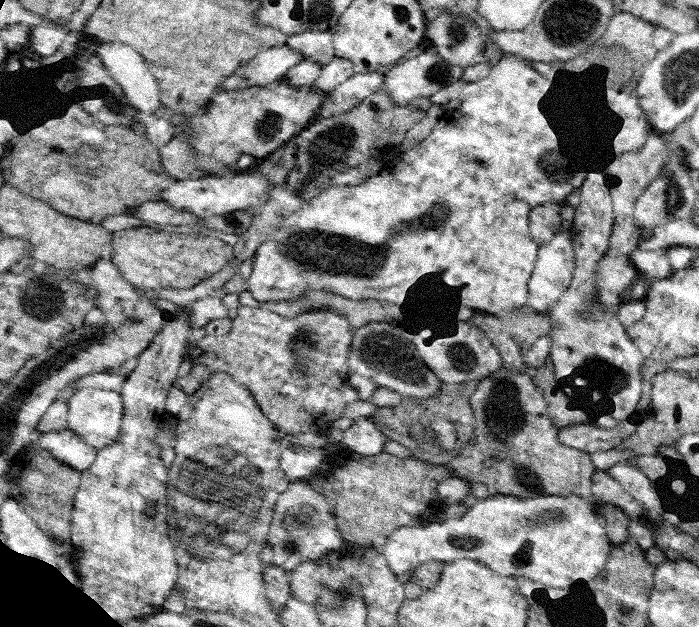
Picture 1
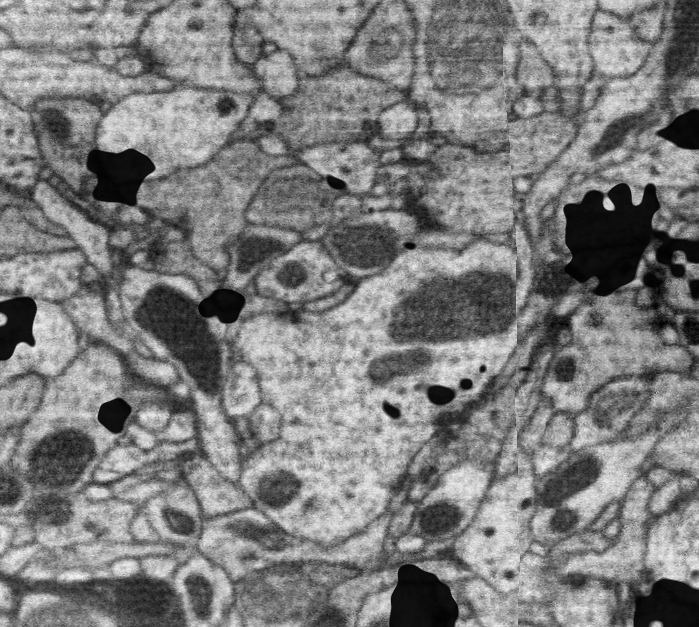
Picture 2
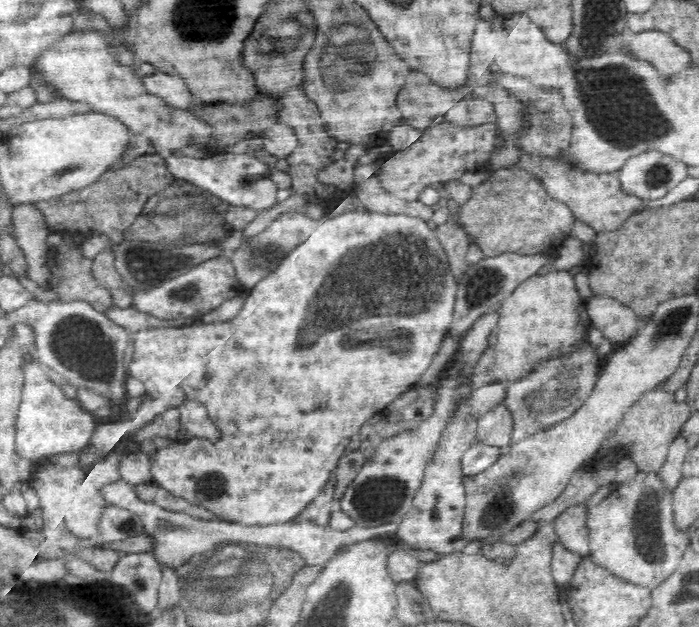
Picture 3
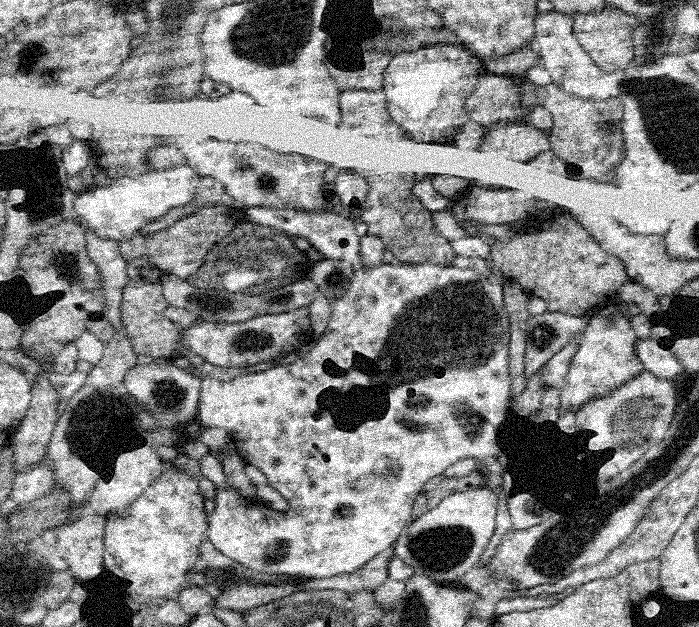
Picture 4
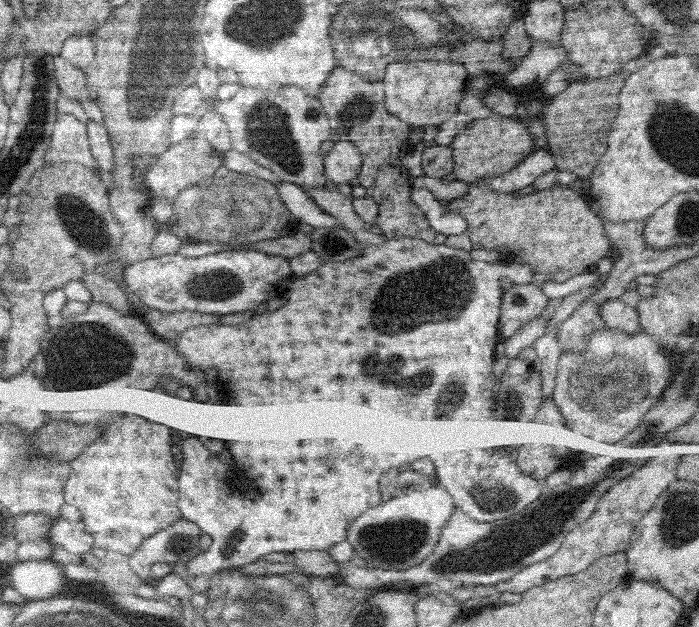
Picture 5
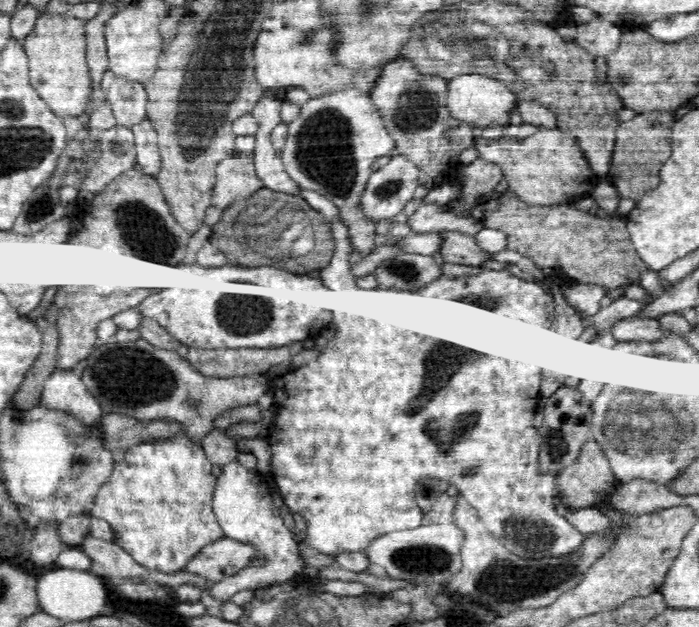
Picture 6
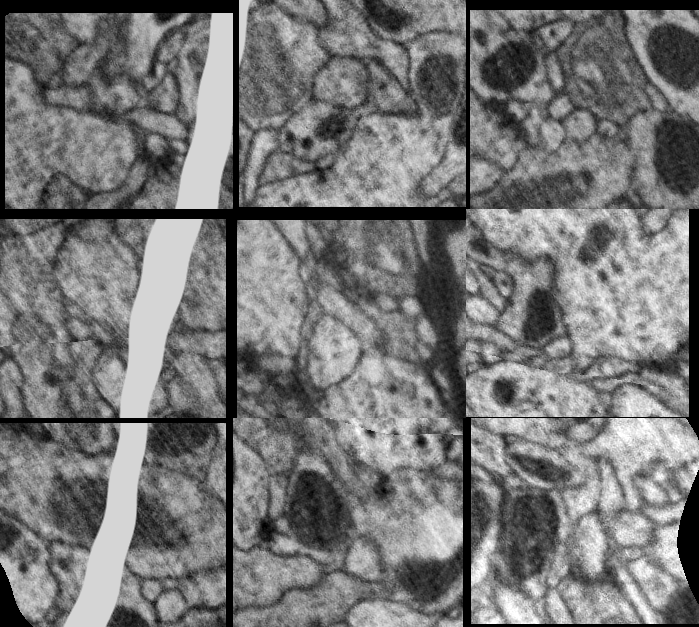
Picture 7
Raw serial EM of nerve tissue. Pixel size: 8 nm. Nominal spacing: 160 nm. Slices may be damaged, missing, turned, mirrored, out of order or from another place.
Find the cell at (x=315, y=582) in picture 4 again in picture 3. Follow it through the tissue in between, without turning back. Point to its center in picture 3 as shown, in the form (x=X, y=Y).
(x=319, y=510)

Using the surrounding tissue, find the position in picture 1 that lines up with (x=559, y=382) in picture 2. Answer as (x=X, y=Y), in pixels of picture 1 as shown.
(x=273, y=122)

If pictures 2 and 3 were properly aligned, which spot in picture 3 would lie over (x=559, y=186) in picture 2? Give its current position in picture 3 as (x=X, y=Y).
(x=472, y=190)

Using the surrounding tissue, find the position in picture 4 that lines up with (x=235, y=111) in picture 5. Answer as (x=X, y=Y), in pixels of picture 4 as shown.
(x=239, y=166)

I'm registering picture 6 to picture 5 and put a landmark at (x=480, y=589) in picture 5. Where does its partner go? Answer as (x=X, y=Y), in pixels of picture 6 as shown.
(x=510, y=620)

